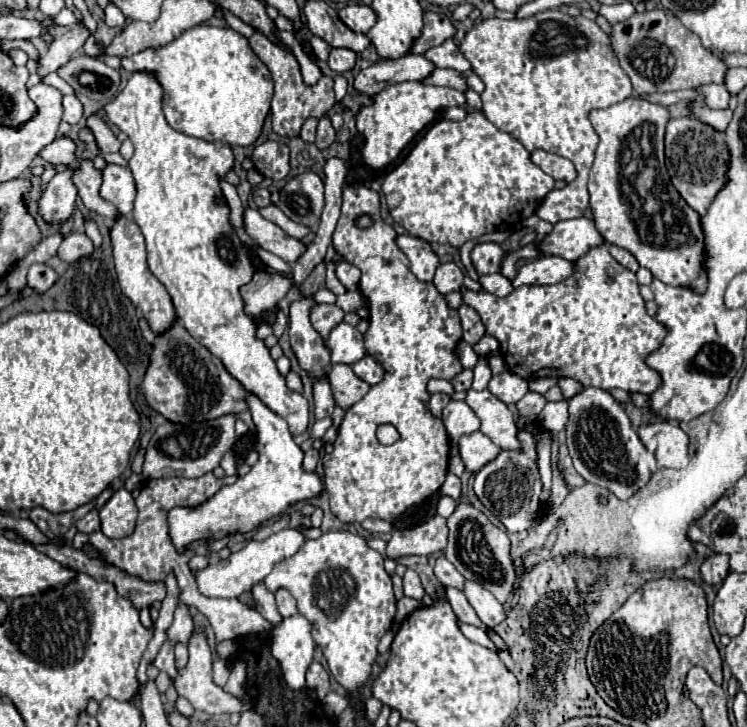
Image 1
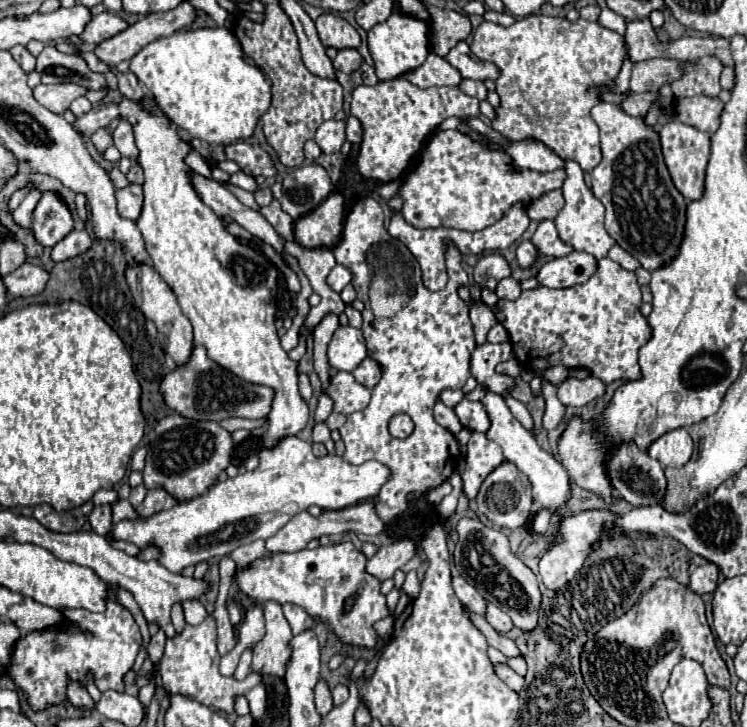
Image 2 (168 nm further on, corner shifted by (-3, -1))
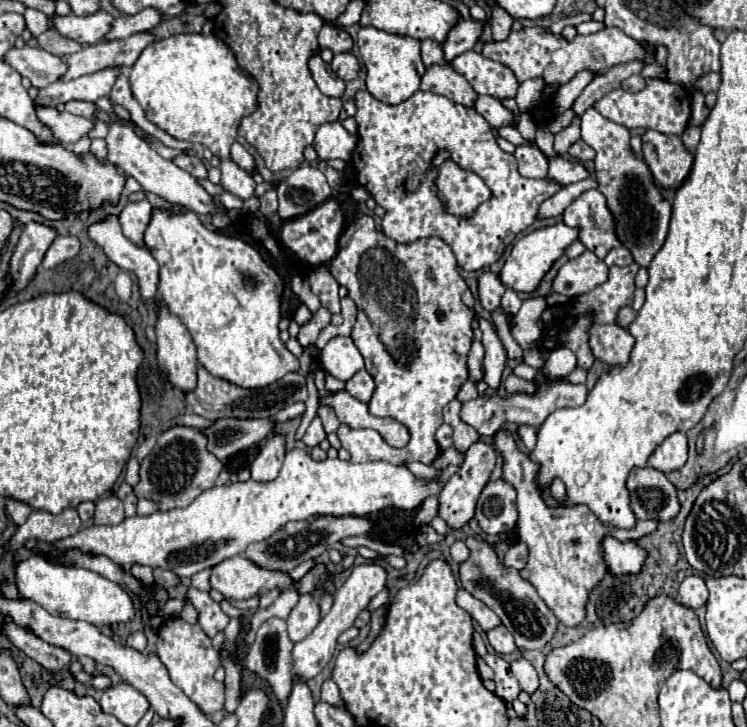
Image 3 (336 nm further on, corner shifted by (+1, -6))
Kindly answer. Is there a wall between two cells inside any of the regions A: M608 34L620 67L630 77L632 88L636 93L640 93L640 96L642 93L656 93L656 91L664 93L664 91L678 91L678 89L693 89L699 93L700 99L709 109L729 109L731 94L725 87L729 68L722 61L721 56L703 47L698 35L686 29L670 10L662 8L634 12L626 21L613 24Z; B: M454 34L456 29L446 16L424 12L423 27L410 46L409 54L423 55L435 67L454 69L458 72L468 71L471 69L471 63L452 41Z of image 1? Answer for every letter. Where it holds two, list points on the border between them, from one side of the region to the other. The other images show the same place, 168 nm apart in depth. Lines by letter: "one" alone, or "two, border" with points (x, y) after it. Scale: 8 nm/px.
A: two, border (724, 85), (707, 83), (696, 90)
B: two, border (450, 38), (440, 44), (431, 46), (423, 54)

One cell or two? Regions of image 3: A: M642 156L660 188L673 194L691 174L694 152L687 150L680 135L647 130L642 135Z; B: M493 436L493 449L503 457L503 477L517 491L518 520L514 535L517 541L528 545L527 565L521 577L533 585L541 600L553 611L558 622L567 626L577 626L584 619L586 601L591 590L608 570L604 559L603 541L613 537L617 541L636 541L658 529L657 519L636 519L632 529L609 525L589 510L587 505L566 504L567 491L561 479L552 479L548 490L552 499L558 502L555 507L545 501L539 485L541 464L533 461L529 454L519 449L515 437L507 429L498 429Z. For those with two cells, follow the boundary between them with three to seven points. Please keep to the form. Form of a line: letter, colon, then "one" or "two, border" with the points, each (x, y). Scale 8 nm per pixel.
A: one
B: one

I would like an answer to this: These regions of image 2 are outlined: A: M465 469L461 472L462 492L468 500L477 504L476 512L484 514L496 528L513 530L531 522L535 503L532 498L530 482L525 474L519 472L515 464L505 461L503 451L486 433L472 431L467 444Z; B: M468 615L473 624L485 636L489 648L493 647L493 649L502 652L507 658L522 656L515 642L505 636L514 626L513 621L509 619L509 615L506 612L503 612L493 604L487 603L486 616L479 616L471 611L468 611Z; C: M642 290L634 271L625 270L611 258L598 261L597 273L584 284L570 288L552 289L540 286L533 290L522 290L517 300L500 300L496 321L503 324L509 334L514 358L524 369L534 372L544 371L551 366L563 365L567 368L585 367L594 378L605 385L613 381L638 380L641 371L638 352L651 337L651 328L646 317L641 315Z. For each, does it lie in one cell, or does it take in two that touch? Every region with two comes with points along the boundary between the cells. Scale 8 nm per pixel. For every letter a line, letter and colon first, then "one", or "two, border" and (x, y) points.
A: two, border (504, 461), (495, 467), (480, 483), (474, 502)
B: two, border (484, 616), (494, 627), (504, 635)
C: one

